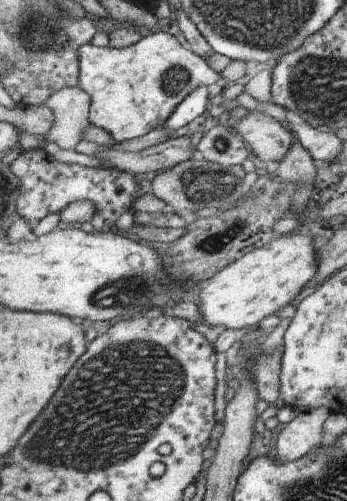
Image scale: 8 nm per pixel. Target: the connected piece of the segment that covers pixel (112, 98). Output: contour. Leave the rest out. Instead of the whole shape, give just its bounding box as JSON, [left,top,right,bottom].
[79,29,222,141]

